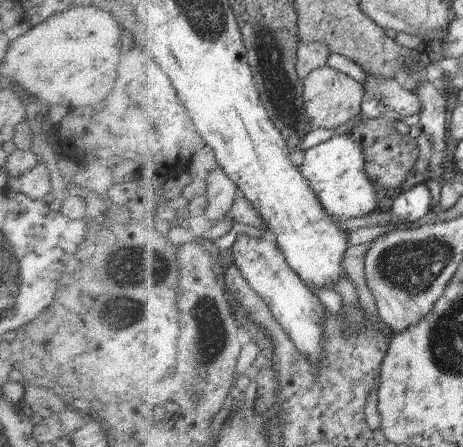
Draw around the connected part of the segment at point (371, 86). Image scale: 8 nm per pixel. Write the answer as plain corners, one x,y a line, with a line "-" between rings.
365,70
369,76
369,82
365,82
366,96
368,99
378,99
387,108
395,110
401,117
413,116
421,112
421,100
413,91
407,90
397,83
395,78
375,76
369,70

